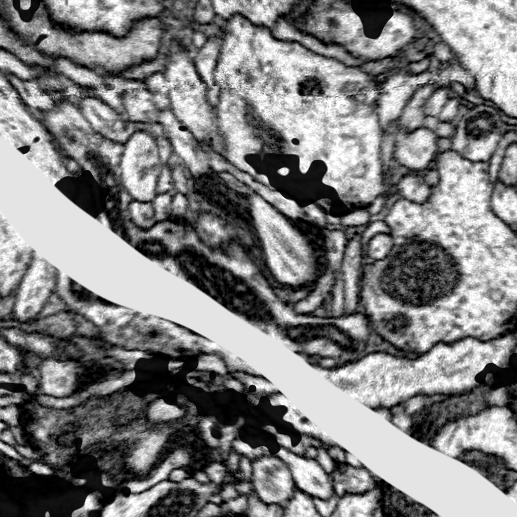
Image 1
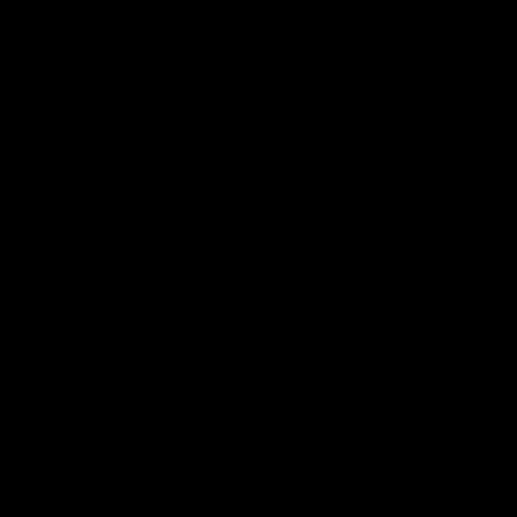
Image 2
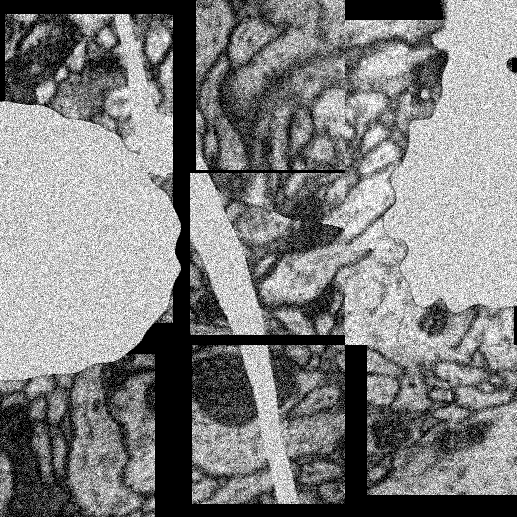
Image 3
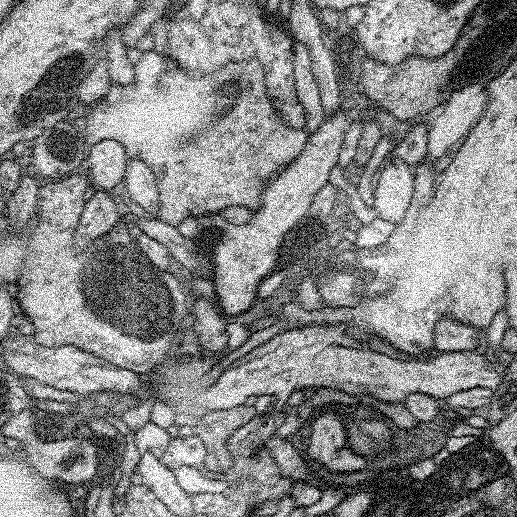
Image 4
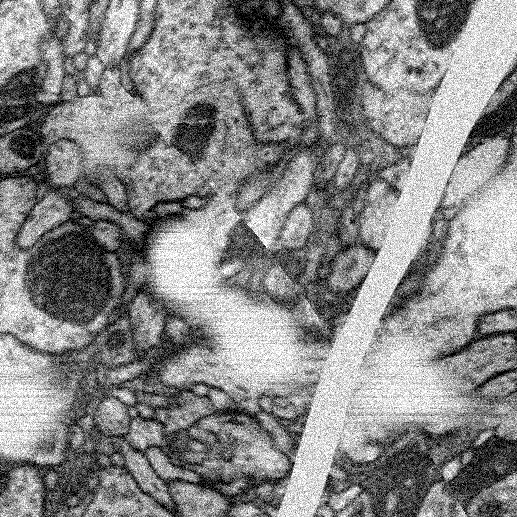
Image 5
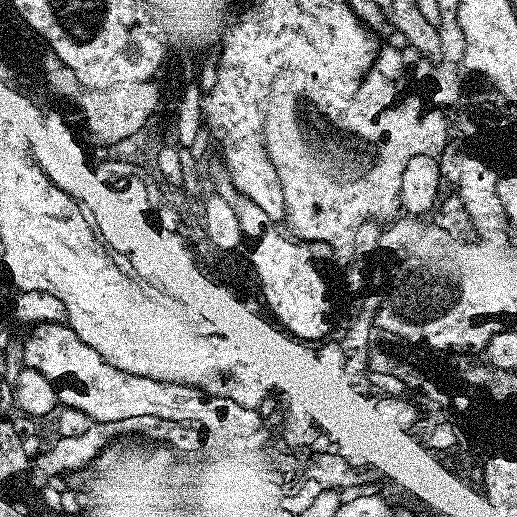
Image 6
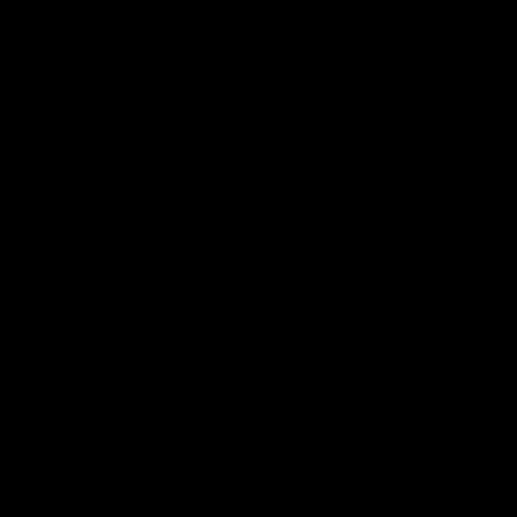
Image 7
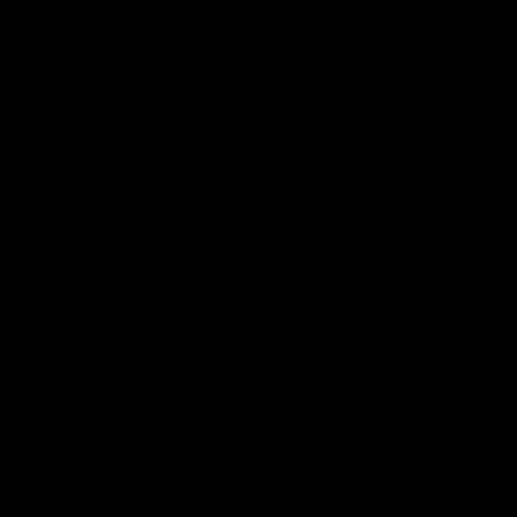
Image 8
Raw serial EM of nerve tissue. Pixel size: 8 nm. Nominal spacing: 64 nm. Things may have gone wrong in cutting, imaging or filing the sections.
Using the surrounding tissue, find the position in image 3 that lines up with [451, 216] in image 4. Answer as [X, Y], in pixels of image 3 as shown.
[338, 21]

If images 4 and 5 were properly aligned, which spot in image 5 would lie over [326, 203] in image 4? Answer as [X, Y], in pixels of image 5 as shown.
[307, 222]

